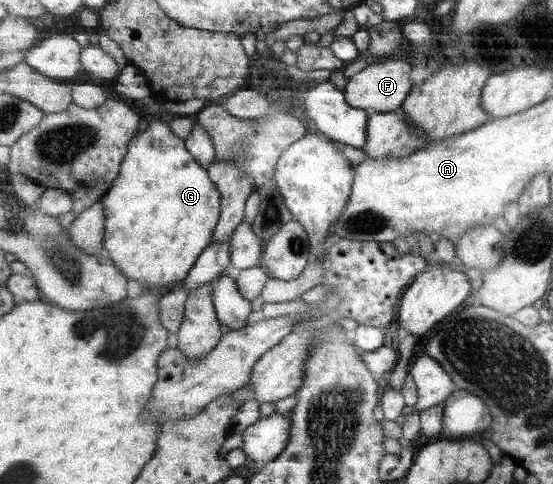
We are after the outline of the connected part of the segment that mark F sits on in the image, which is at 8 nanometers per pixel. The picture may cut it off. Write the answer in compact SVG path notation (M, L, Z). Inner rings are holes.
M387 60L384 63L369 63L369 66L353 75L346 87L346 99L351 106L357 108L364 108L369 110L372 108L375 112L396 112L400 111L404 105L405 100L409 97L413 87L411 86L411 72L413 72L413 66L403 62L403 60Z

